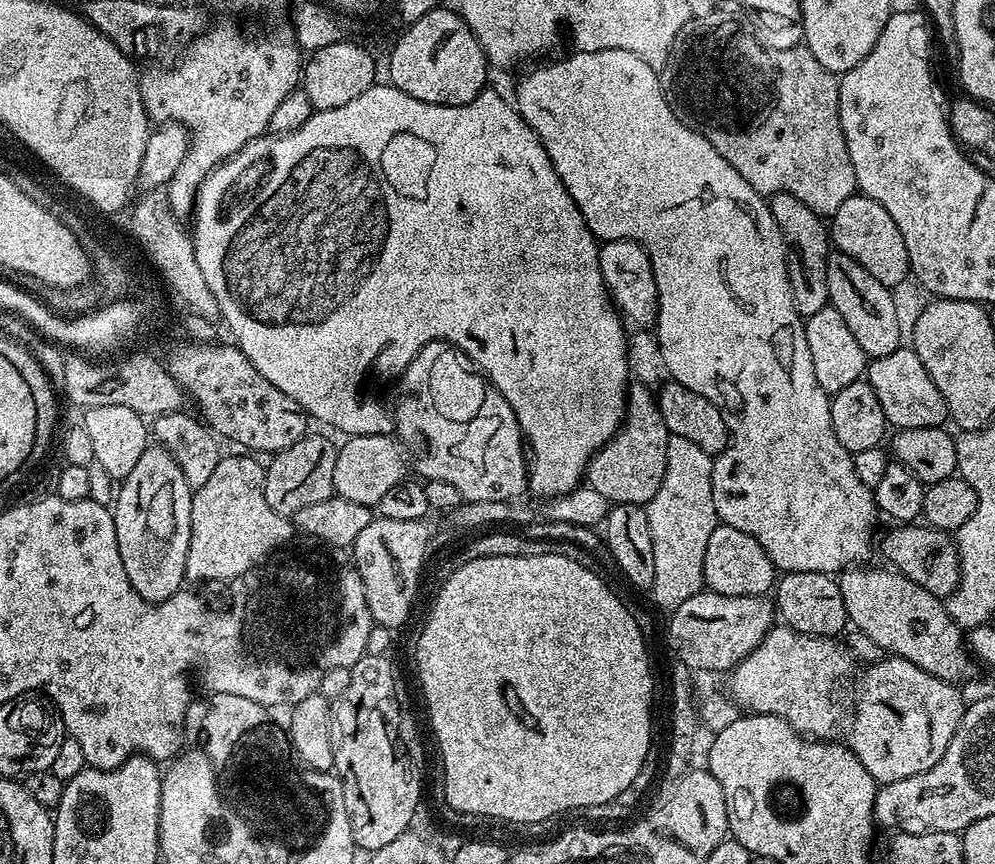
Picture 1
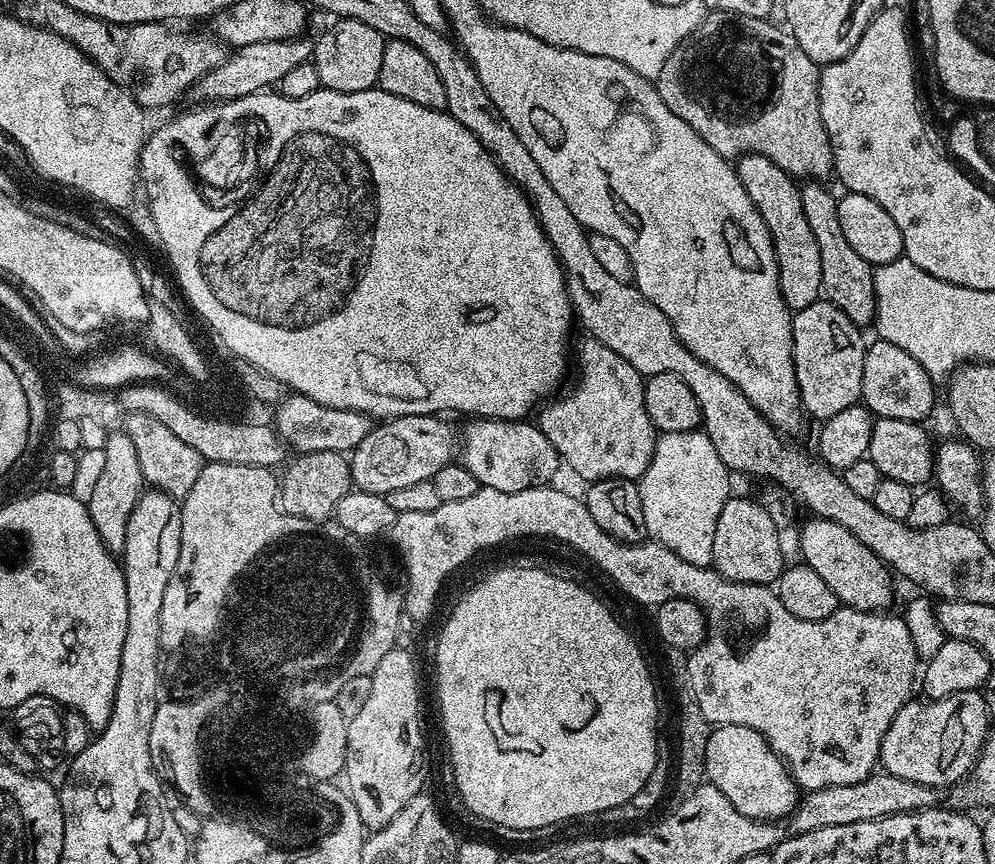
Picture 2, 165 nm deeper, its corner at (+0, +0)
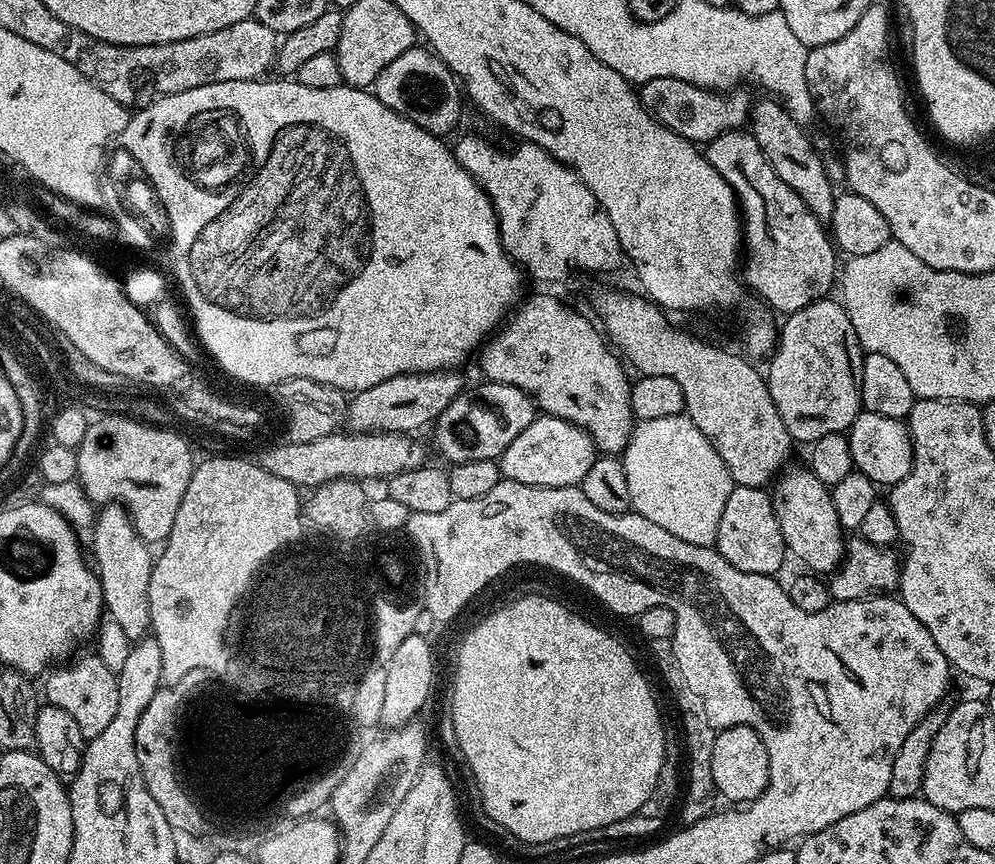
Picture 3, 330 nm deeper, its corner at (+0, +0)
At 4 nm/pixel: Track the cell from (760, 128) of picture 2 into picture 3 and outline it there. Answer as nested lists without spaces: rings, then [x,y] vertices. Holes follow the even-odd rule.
[[[650,78],[650,82],[639,85],[638,95],[659,124],[700,146],[724,132],[743,129],[749,123],[754,100],[740,91],[744,90],[728,90],[721,94],[678,78]]]

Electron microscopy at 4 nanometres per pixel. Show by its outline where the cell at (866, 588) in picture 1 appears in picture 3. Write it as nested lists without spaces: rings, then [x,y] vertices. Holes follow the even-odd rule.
[[[791,468],[781,471],[770,492],[785,549],[791,555],[793,552],[808,567],[805,569],[809,573],[831,574],[839,569],[844,559],[846,543],[845,529],[840,527],[838,514],[834,511],[834,498],[829,485],[818,482],[811,468]]]

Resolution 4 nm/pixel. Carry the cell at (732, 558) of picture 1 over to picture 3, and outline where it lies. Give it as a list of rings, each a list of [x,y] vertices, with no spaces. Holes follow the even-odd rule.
[[[733,487],[730,498],[726,498],[726,507],[722,510],[722,522],[718,522],[714,547],[722,554],[722,558],[726,558],[726,562],[730,562],[730,566],[738,566],[738,570],[763,576],[776,576],[779,573],[786,549],[771,495],[764,488]]]

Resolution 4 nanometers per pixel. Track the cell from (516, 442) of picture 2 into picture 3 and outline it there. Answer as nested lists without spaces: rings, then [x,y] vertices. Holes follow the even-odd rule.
[[[540,414],[537,415],[534,422],[530,422],[530,426],[526,426],[526,430],[522,430],[522,434],[518,434],[518,438],[514,438],[514,442],[510,442],[510,446],[506,446],[506,450],[498,458],[498,463],[500,475],[506,480],[522,482],[526,486],[575,488],[582,482],[582,478],[586,478],[586,470],[590,470],[590,466],[597,459],[596,443],[588,437],[586,430],[582,430],[577,424],[571,424],[562,418]]]

